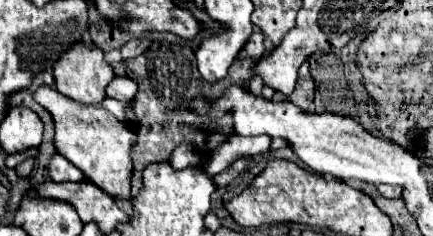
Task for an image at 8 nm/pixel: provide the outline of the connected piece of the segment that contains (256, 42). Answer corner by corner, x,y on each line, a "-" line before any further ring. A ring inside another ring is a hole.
254,32
250,36
250,40
246,42
244,50
240,52
240,58
258,58
262,56
264,52
264,46
262,46
262,32

